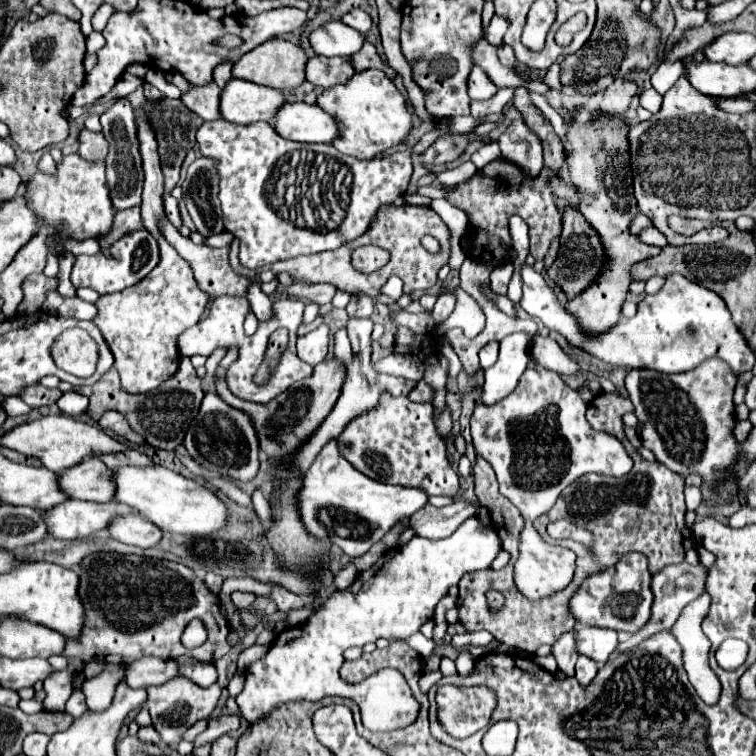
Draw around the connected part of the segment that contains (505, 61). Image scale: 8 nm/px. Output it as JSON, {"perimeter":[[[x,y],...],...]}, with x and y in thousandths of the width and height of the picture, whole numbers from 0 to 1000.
{"perimeter":[[[664,57],[660,61],[657,71],[661,82],[672,90],[677,90],[683,83],[683,75],[679,65],[669,58]]]}

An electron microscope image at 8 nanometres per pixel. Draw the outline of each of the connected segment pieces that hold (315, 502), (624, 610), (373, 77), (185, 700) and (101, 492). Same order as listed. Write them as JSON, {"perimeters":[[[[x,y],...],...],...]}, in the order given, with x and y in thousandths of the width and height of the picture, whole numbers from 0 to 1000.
{"perimeters":[[[[437,582],[418,603],[402,630],[397,648],[397,685],[405,701],[423,712],[447,720],[463,738],[474,738],[489,728],[495,717],[534,685],[566,667],[566,653],[558,646],[534,646],[497,638],[471,619],[447,598],[447,585]]],[[[833,730],[815,749],[775,765],[767,780],[754,794],[754,807],[767,825],[780,825],[791,831],[810,831],[825,836],[844,836],[854,828],[862,807],[862,762],[857,743],[849,733]]],[[[505,93],[474,95],[460,111],[447,111],[429,119],[421,130],[421,140],[442,153],[450,167],[450,183],[442,185],[444,198],[468,209],[492,212],[500,204],[529,193],[545,172],[548,148]]],[[[235,894],[235,897],[228,897],[225,902],[220,902],[214,907],[196,910],[193,934],[198,939],[204,963],[212,971],[214,981],[222,984],[222,987],[233,987],[246,963],[251,963],[257,955],[270,952],[280,944],[280,939],[286,937],[288,923],[291,923],[291,907],[288,905],[280,905],[278,910],[265,910],[262,905],[251,902],[249,897]]],[[[130,606],[111,608],[108,614],[82,624],[79,643],[98,661],[119,664],[148,664],[153,651],[148,622]]]]}

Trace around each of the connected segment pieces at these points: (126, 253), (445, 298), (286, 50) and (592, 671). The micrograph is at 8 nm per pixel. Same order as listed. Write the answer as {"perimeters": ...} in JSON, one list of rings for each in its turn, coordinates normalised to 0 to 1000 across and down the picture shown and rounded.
{"perimeters":[[[[183,304],[183,307],[175,307],[175,310],[164,312],[161,317],[156,317],[146,328],[146,341],[140,341],[135,336],[101,339],[93,370],[101,381],[116,378],[116,381],[130,384],[132,389],[148,389],[148,386],[159,386],[164,381],[185,373],[206,349],[209,349],[209,323],[206,323],[206,317],[201,315],[201,310],[196,304]]],[[[583,389],[571,410],[571,421],[577,429],[585,429],[602,407],[603,393],[599,389]]],[[[360,50],[360,53],[349,56],[347,61],[339,61],[333,69],[323,71],[310,85],[307,98],[312,103],[331,106],[336,111],[347,111],[347,114],[354,114],[354,116],[386,119],[386,116],[394,116],[397,111],[405,108],[405,103],[402,103],[405,82],[407,82],[407,74],[405,74],[405,69],[394,58],[386,58],[386,56],[373,53],[373,50]]],[[[767,868],[765,878],[762,878],[762,894],[759,897],[770,907],[778,907],[788,892],[791,892],[791,878],[786,873],[780,873],[778,868]]]]}

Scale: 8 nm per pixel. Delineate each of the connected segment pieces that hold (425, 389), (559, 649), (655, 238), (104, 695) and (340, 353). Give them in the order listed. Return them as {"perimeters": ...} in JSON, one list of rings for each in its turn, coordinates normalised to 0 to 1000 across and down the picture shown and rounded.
{"perimeters":[[[[556,503],[553,505],[553,511],[545,516],[545,521],[540,524],[542,529],[550,529],[550,532],[571,532],[571,526],[574,526],[574,513],[571,511],[566,511],[561,503]]],[[[759,833],[743,839],[735,852],[730,854],[730,865],[735,868],[735,876],[738,876],[738,886],[751,892],[751,894],[759,894],[759,878],[762,878],[762,870],[765,870],[765,860],[762,860],[762,847],[759,847]]],[[[860,299],[860,302],[854,302],[854,304],[849,304],[847,307],[847,315],[852,317],[852,321],[862,325],[869,325],[873,328],[878,328],[881,325],[881,313],[873,304],[868,304],[865,299]]],[[[140,878],[138,889],[114,899],[108,905],[108,915],[114,921],[114,931],[119,939],[140,939],[148,931],[151,923],[151,910],[159,902],[159,897],[164,894],[164,884],[161,881],[148,881]]],[[[447,437],[444,439],[444,452],[442,452],[442,468],[447,474],[447,479],[452,479],[455,484],[460,484],[460,479],[466,479],[468,468],[466,468],[466,458],[463,458],[463,450],[458,444],[458,437]]]]}

